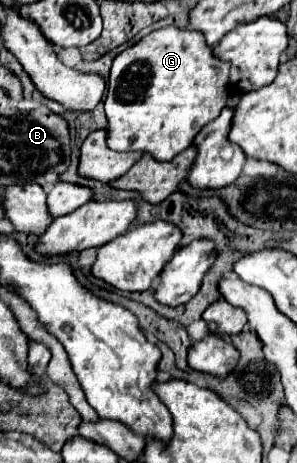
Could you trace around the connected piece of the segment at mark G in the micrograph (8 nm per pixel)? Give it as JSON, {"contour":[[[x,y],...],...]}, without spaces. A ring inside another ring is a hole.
{"contour":[[[174,26],[150,32],[138,44],[126,48],[114,58],[104,100],[108,120],[108,148],[118,152],[144,152],[158,162],[172,160],[176,154],[186,150],[192,144],[194,136],[226,106],[228,70],[230,64],[222,64],[222,60],[212,56],[212,50],[206,48],[200,32],[186,32]]]}

